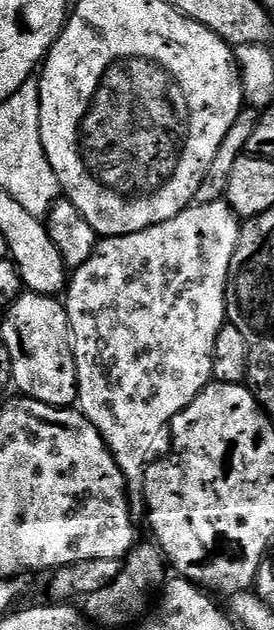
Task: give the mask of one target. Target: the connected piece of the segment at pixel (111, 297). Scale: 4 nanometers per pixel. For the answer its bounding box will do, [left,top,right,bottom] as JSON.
[65,201,241,484]

